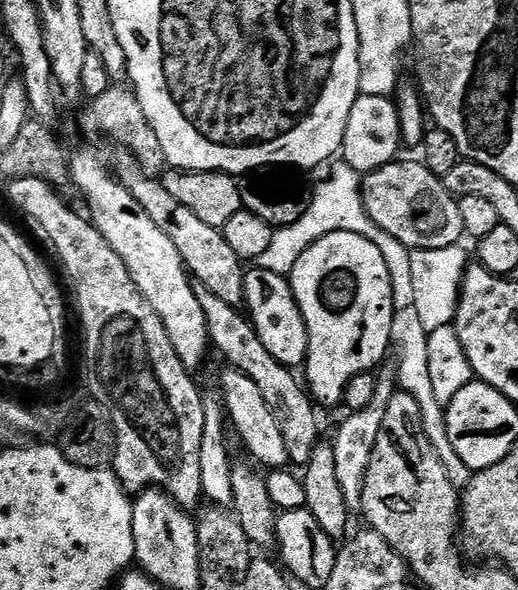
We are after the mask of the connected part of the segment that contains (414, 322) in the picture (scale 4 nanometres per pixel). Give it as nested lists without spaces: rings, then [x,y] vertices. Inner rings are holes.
[[[414,306],[395,312],[391,342],[395,345],[403,343],[403,348],[399,351],[399,363],[397,362],[398,390],[409,393],[413,397],[413,401],[417,401],[421,411],[423,432],[429,445],[433,445],[433,453],[437,453],[451,484],[456,489],[462,489],[471,480],[473,473],[469,469],[469,465],[465,465],[465,461],[461,461],[461,457],[457,457],[457,449],[453,449],[453,441],[449,441],[447,413],[443,404],[437,401],[436,394],[433,393],[432,378],[429,377],[429,341],[427,337],[428,332],[425,325],[421,325],[421,317]]]

